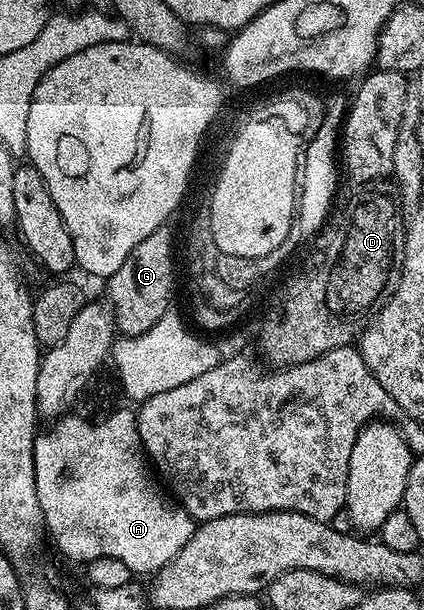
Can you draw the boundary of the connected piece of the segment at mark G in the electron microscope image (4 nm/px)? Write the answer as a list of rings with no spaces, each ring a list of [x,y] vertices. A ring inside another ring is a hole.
[[[165,227],[154,231],[154,235],[146,235],[134,251],[114,271],[114,275],[107,278],[108,285],[107,304],[110,306],[113,317],[116,318],[116,328],[125,337],[137,337],[158,319],[162,319],[164,314],[173,308],[172,288],[176,285],[176,269],[172,266],[172,233],[171,228]]]

